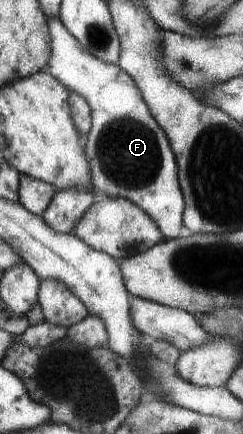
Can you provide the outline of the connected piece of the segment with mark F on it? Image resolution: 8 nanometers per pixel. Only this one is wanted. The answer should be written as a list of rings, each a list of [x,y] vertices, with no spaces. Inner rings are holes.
[[[51,16],[47,19],[47,28],[49,36],[51,36],[51,58],[47,62],[45,71],[61,82],[69,91],[73,90],[73,92],[81,94],[92,110],[91,128],[87,132],[83,146],[84,152],[87,154],[87,162],[89,162],[89,170],[91,170],[91,182],[95,186],[94,190],[101,190],[109,197],[124,198],[137,204],[155,221],[163,239],[179,237],[179,231],[183,226],[185,200],[180,188],[177,159],[165,130],[159,126],[151,114],[139,86],[118,64],[107,63],[93,56],[65,28],[57,16]]]

